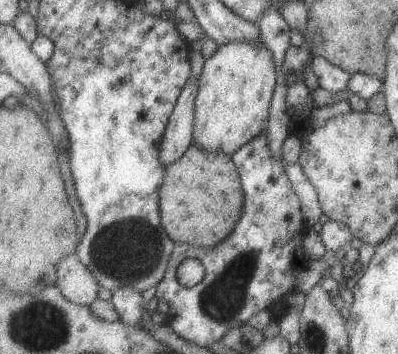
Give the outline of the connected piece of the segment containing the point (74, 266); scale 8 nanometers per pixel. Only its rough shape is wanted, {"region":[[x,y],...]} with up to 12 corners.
{"region":[[75,253],[58,261],[55,286],[64,299],[89,306],[98,282]]}

